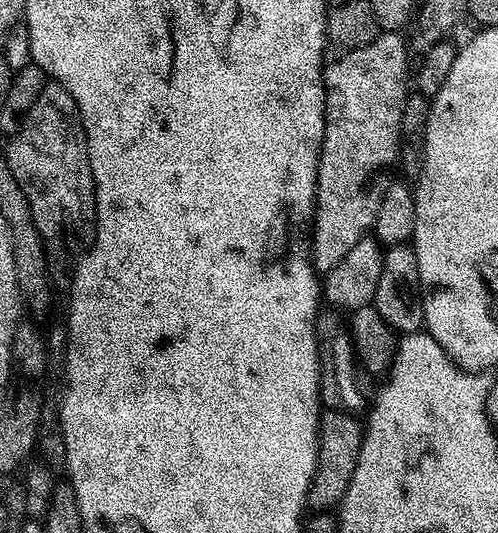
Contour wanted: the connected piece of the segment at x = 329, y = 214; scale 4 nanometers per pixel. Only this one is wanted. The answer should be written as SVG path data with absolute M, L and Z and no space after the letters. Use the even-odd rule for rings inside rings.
M383 31L365 47L348 49L335 62L323 70L325 87L325 135L319 152L317 191L315 192L315 216L309 229L311 239L311 260L320 274L330 273L361 238L368 236L375 228L378 208L382 197L393 182L391 172L399 165L399 132L401 111L409 96L409 69L407 53L409 45L399 38L395 31Z

